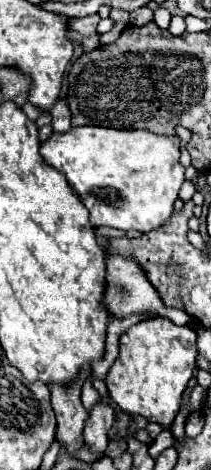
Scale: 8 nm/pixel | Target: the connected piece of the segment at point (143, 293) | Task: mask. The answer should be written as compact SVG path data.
M105 246L105 294L103 294L103 308L107 308L109 318L127 318L133 314L153 318L153 316L165 316L177 326L185 326L189 322L187 312L177 308L167 308L163 300L159 300L153 284L143 276L143 268L135 264L135 260L127 260L119 254L111 254Z

